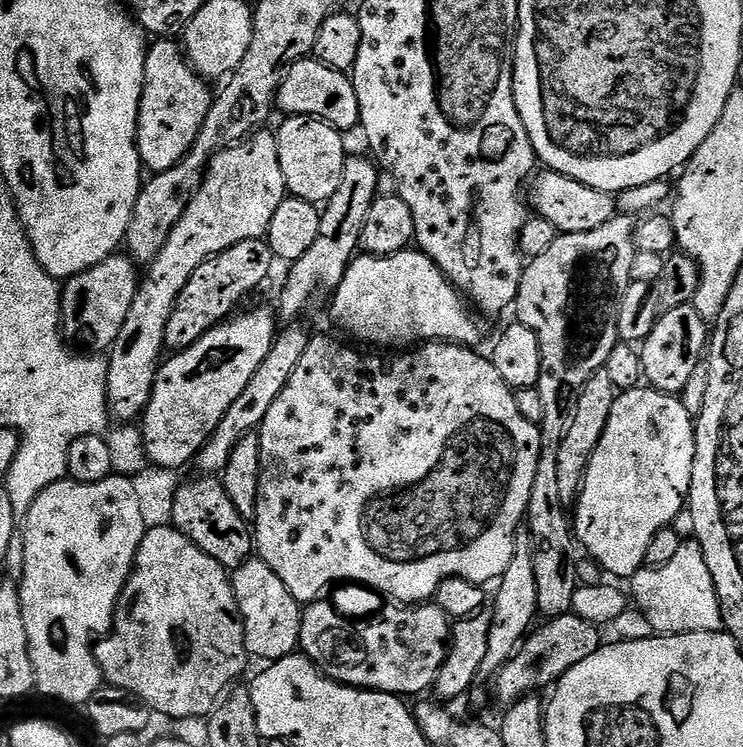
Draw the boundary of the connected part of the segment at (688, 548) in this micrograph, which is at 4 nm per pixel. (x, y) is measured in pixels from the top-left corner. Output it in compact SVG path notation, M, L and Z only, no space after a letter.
M694 538L685 539L678 546L678 554L657 568L643 567L630 578L635 607L646 614L653 633L677 636L683 632L719 632L724 628L720 599L710 578L704 552Z

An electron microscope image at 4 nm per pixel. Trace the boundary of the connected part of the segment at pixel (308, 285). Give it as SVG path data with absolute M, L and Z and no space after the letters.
M345 159L342 182L338 182L338 190L326 201L320 213L318 238L314 238L314 246L310 246L310 250L306 250L302 258L291 261L289 268L292 269L288 272L288 281L280 292L278 316L281 321L299 321L296 319L319 296L331 297L342 282L348 265L357 255L362 238L362 226L366 226L366 214L370 214L370 206L376 201L376 187L380 184L381 176L377 165L371 159L368 160Z

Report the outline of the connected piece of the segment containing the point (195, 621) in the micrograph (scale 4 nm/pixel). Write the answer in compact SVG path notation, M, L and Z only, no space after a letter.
M175 526L168 528L149 527L144 533L142 542L138 546L136 560L132 563L132 572L128 575L126 586L116 603L116 616L112 620L112 630L95 645L96 661L100 667L100 675L111 687L130 690L130 694L138 694L148 703L153 713L169 716L172 720L192 720L195 716L207 717L219 705L222 697L237 683L236 679L244 672L244 667L250 663L250 657L244 641L244 624L240 620L240 611L236 595L232 589L229 573L210 554L206 554L190 538L181 534Z

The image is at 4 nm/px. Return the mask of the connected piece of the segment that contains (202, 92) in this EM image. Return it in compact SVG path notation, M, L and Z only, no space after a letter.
M160 38L149 47L136 123L136 149L140 163L154 173L169 172L192 149L214 99L213 89L208 89L209 81L194 71L183 47L174 41Z

